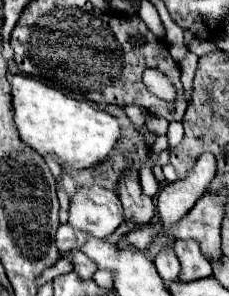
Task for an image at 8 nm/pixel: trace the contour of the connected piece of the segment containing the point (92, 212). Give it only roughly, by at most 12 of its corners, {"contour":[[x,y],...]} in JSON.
{"contour":[[101,186],[79,188],[69,224],[111,236],[123,224],[119,196]]}

